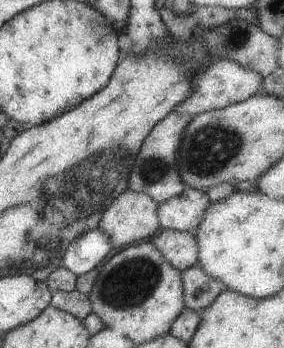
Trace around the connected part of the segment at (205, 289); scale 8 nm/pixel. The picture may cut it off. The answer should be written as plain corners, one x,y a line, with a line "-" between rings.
194,265
181,272
183,283
183,298
186,308
201,313
227,289
226,284
210,277
203,269

